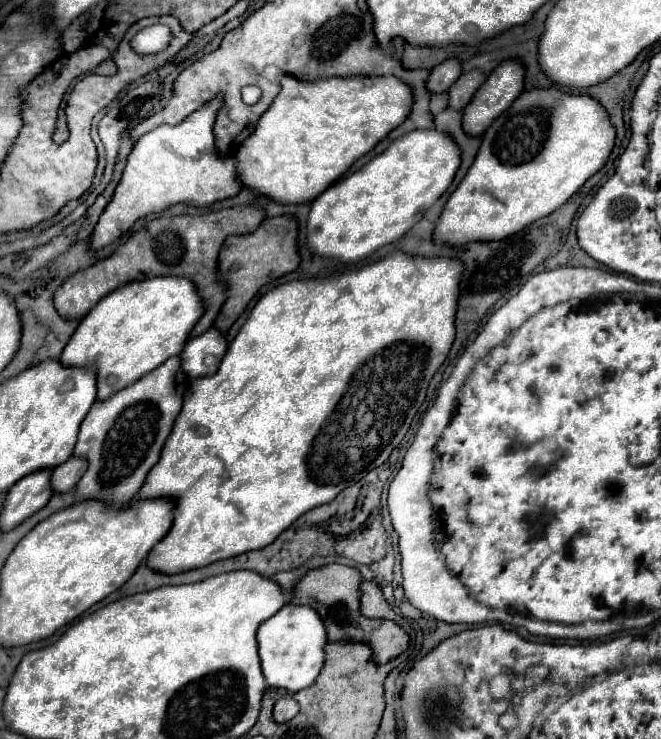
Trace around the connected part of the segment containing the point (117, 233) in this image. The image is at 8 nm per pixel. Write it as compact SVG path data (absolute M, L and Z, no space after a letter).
M215 97L213 101L209 101L209 105L197 109L179 125L157 127L137 141L123 169L123 177L115 189L115 193L121 191L121 197L113 193L91 233L91 251L111 245L115 239L121 237L121 233L129 231L137 219L151 213L165 211L177 203L209 207L217 201L231 199L241 191L241 183L235 177L235 159L215 155L213 121L219 107L221 97Z

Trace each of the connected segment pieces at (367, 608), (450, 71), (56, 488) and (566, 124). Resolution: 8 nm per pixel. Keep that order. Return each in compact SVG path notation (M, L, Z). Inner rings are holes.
M363 581L361 583L361 613L366 618L379 618L403 623L403 617L399 617L389 603L385 601L381 589L377 585L373 585L371 581Z
M447 59L441 65L437 65L427 81L427 91L431 95L435 93L445 93L461 75L461 63L457 59Z
M71 457L61 465L61 469L53 469L51 473L51 491L53 493L67 493L75 489L77 481L85 473L85 459L81 457Z
M557 87L521 93L509 111L497 117L489 127L489 133L483 135L471 169L443 207L433 229L433 243L459 247L471 241L501 241L537 219L547 217L605 165L613 149L613 141L615 129L609 123L605 109L595 99L587 95L567 95Z

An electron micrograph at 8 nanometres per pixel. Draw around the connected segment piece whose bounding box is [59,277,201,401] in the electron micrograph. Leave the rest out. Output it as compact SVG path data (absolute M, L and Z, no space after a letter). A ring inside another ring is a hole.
M155 277L149 281L129 283L121 289L115 289L107 297L103 297L79 323L73 337L65 345L59 361L67 367L83 367L97 371L97 399L105 401L113 393L133 385L137 379L147 375L151 369L159 367L169 357L175 357L185 347L185 337L189 329L193 329L197 317L201 315L201 297L193 289L193 281L185 281L179 277Z

